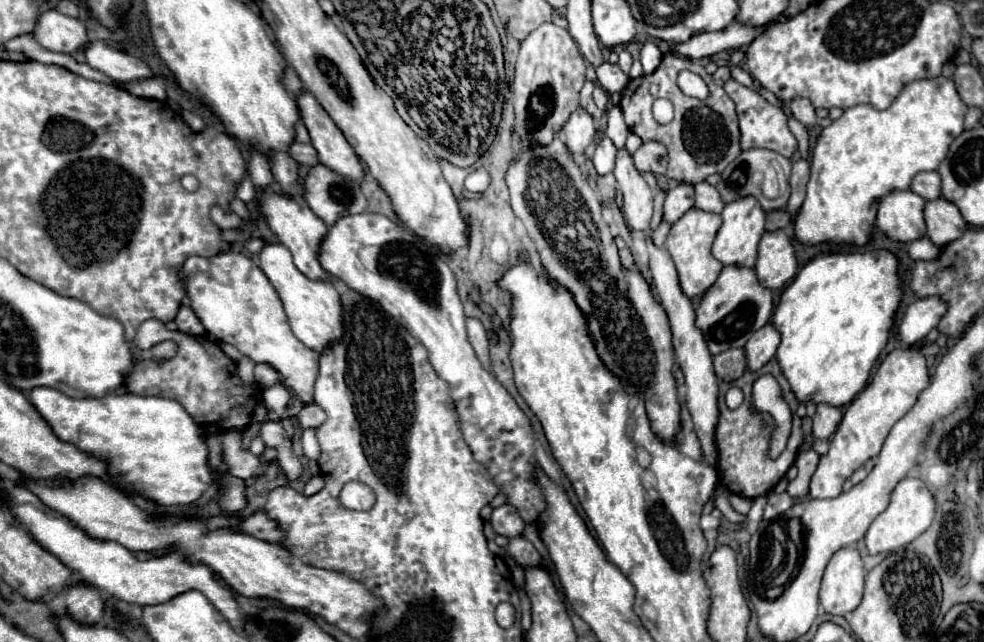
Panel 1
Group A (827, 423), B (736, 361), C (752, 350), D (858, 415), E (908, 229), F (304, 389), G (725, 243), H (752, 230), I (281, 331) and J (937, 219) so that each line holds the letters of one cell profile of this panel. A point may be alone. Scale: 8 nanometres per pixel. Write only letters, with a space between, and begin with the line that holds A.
A
B
C
D
E
F I
G H
J

